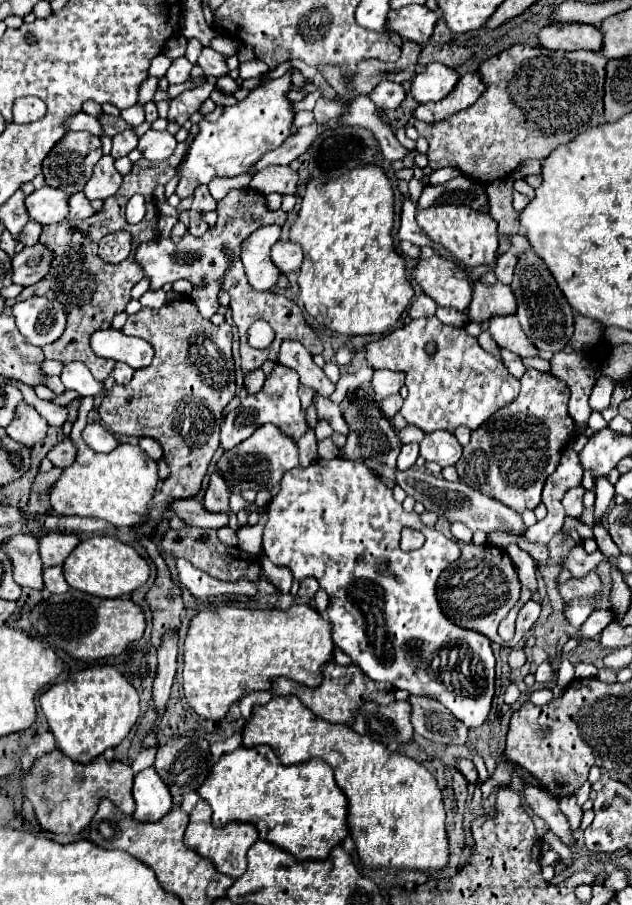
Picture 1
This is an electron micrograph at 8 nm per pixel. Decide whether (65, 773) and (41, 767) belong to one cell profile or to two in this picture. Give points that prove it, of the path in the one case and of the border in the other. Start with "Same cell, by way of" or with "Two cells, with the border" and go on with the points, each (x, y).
Same cell, by way of (53, 768)

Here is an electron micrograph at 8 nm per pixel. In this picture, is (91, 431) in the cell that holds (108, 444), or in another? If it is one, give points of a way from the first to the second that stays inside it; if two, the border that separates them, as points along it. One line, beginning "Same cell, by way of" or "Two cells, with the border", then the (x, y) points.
Same cell, by way of (99, 441)

